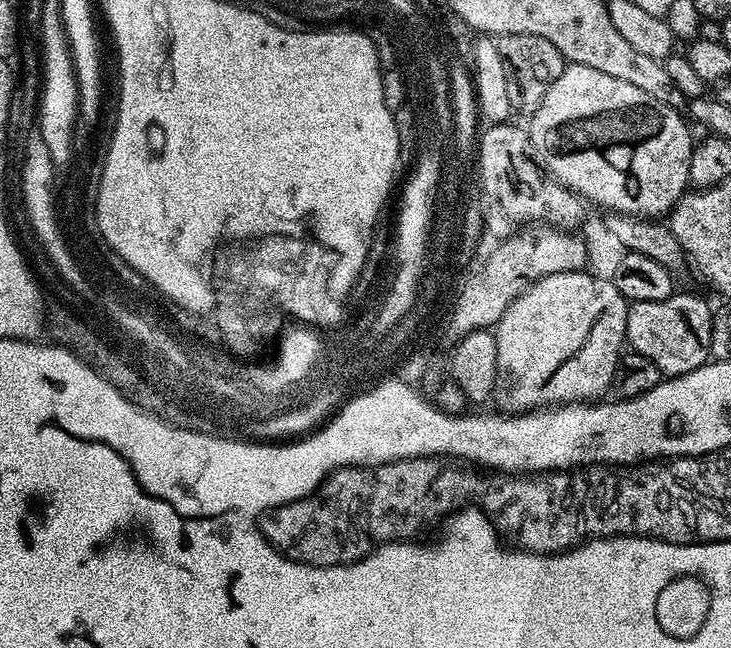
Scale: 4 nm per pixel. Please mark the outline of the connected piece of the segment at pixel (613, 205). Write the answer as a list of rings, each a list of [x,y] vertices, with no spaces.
[[[569,63],[564,69],[564,73],[556,79],[554,86],[546,90],[542,102],[531,113],[532,128],[530,127],[530,139],[539,163],[542,165],[547,175],[553,176],[559,184],[565,184],[571,192],[585,201],[593,200],[596,204],[601,204],[612,214],[623,214],[626,216],[642,216],[645,218],[664,218],[675,208],[680,197],[689,191],[690,181],[690,154],[694,143],[694,136],[688,133],[689,121],[675,108],[669,104],[663,104],[658,98],[646,94],[646,90],[638,90],[638,86],[630,86],[630,82],[622,82],[622,78],[610,78],[610,74],[602,74],[602,70],[594,70],[585,64]]]

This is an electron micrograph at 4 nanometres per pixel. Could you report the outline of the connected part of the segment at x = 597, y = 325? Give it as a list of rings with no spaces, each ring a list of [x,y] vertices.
[[[588,270],[550,274],[528,285],[497,322],[494,335],[498,342],[498,374],[494,404],[508,414],[535,412],[538,408],[561,402],[596,402],[604,388],[611,389],[616,366],[626,348],[626,322],[629,301],[611,279],[591,276]]]

